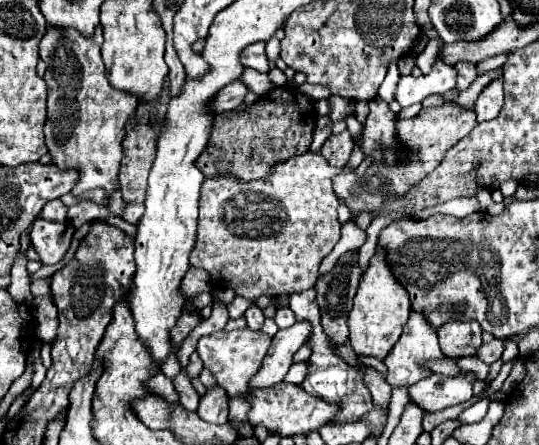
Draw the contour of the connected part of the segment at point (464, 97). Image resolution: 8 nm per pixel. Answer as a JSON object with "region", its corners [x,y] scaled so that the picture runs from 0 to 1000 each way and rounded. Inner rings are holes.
{"region":[[[920,155],[920,160],[905,160],[905,164],[898,164],[898,169],[891,169],[865,204],[853,204],[850,209],[850,218],[846,218],[846,231],[853,236],[853,240],[861,240],[861,245],[879,245],[879,231],[883,231],[883,222],[887,222],[887,213],[913,187],[913,182],[920,182],[920,178],[928,178],[931,173],[931,155]]]}

